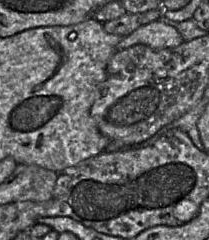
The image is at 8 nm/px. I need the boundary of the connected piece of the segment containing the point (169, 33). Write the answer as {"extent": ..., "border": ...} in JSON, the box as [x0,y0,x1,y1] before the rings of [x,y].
{"extent":[117,20,184,50],"border":[[[161,20],[140,26],[131,34],[123,37],[117,49],[123,50],[138,44],[147,45],[153,49],[174,48],[184,42],[178,30]]]}

